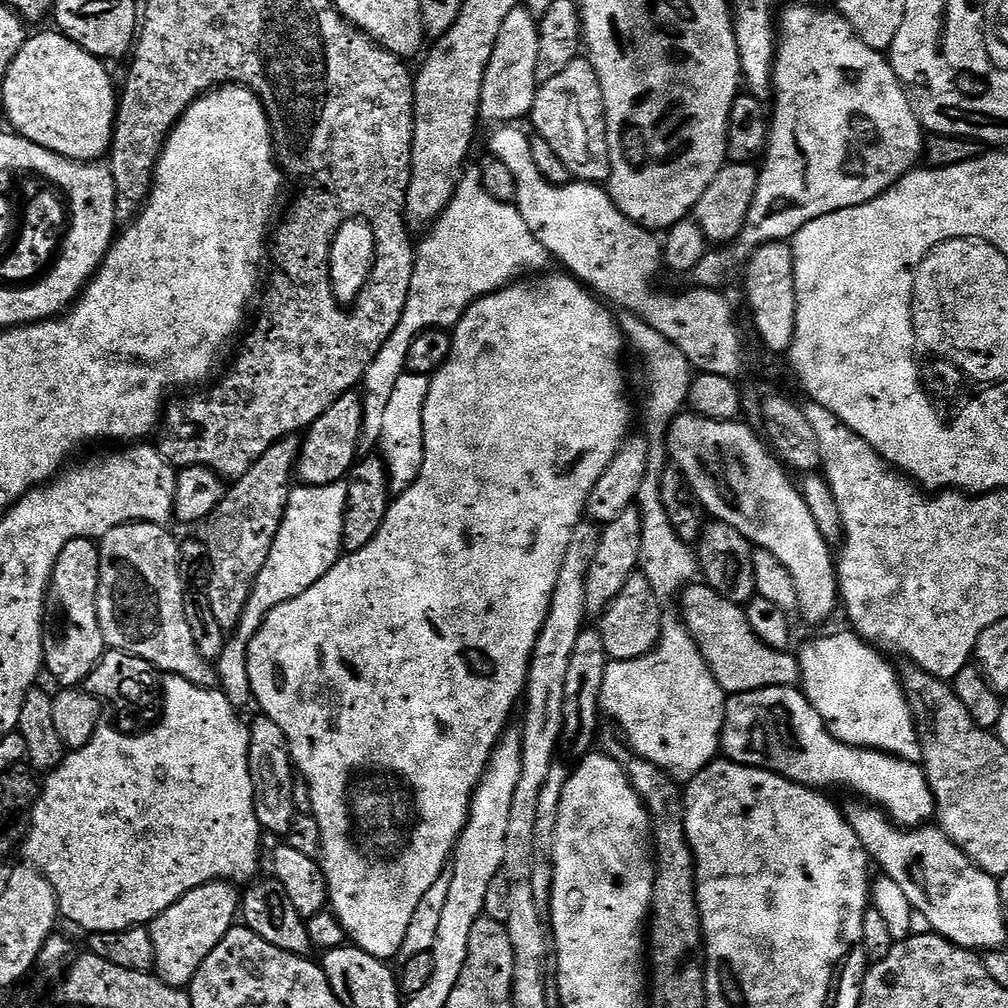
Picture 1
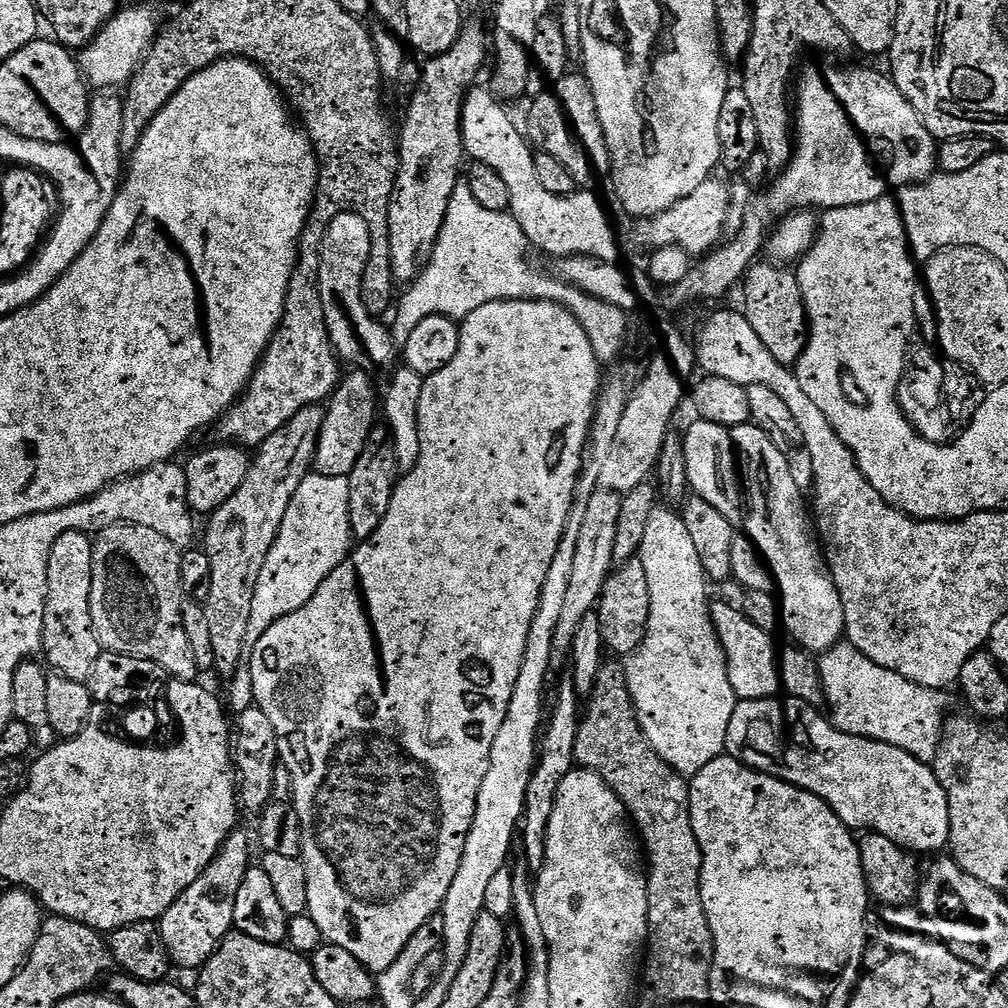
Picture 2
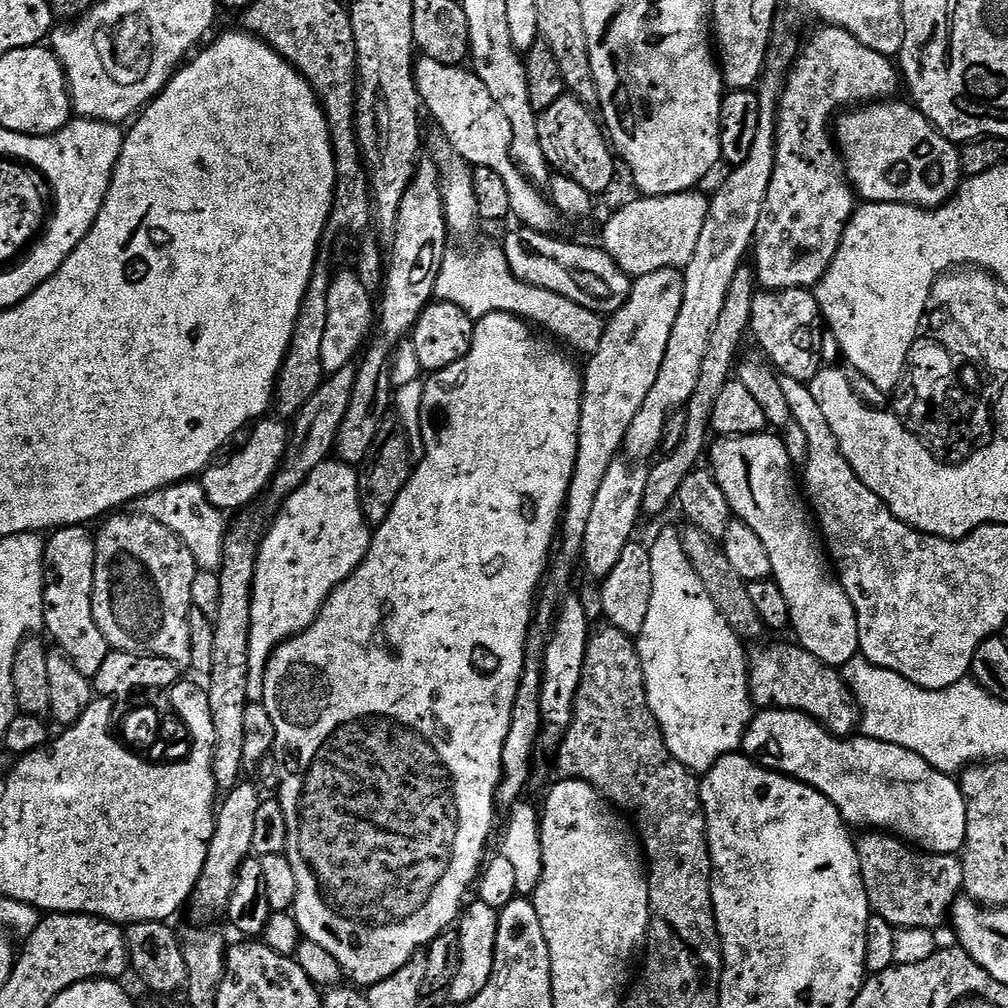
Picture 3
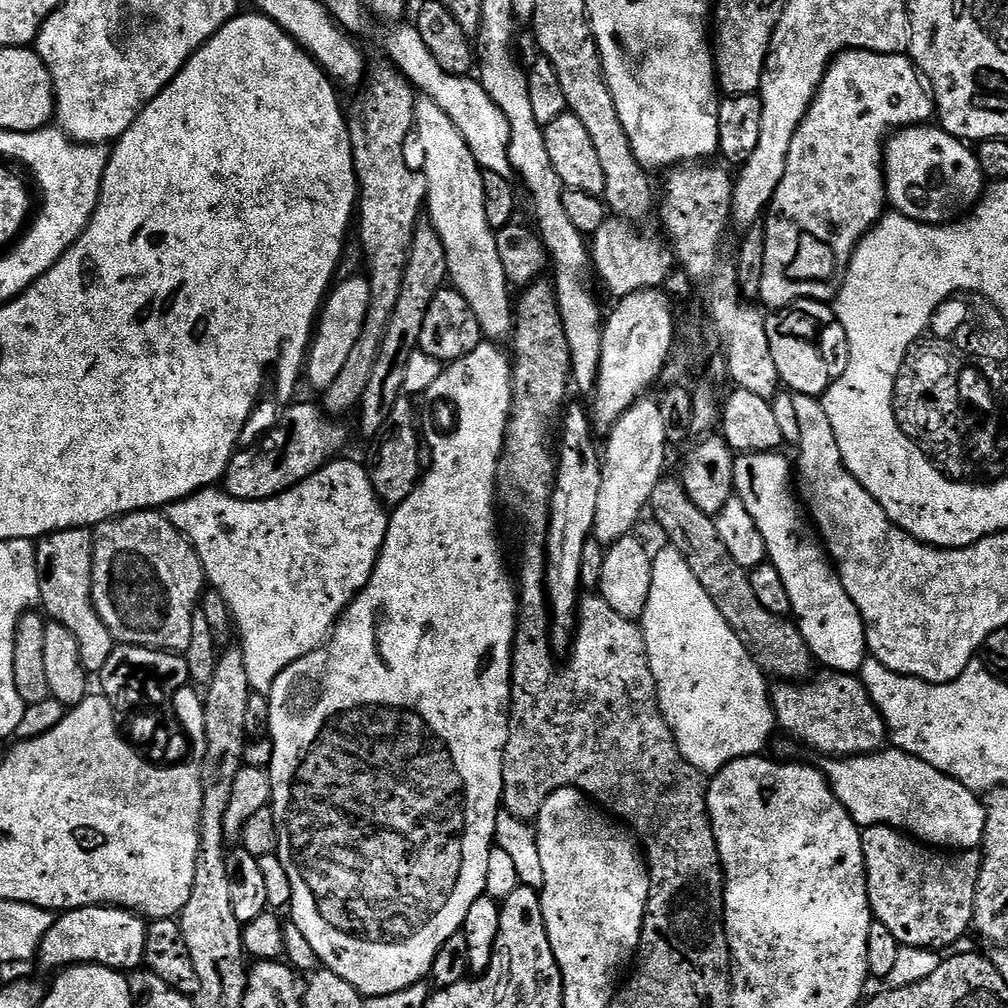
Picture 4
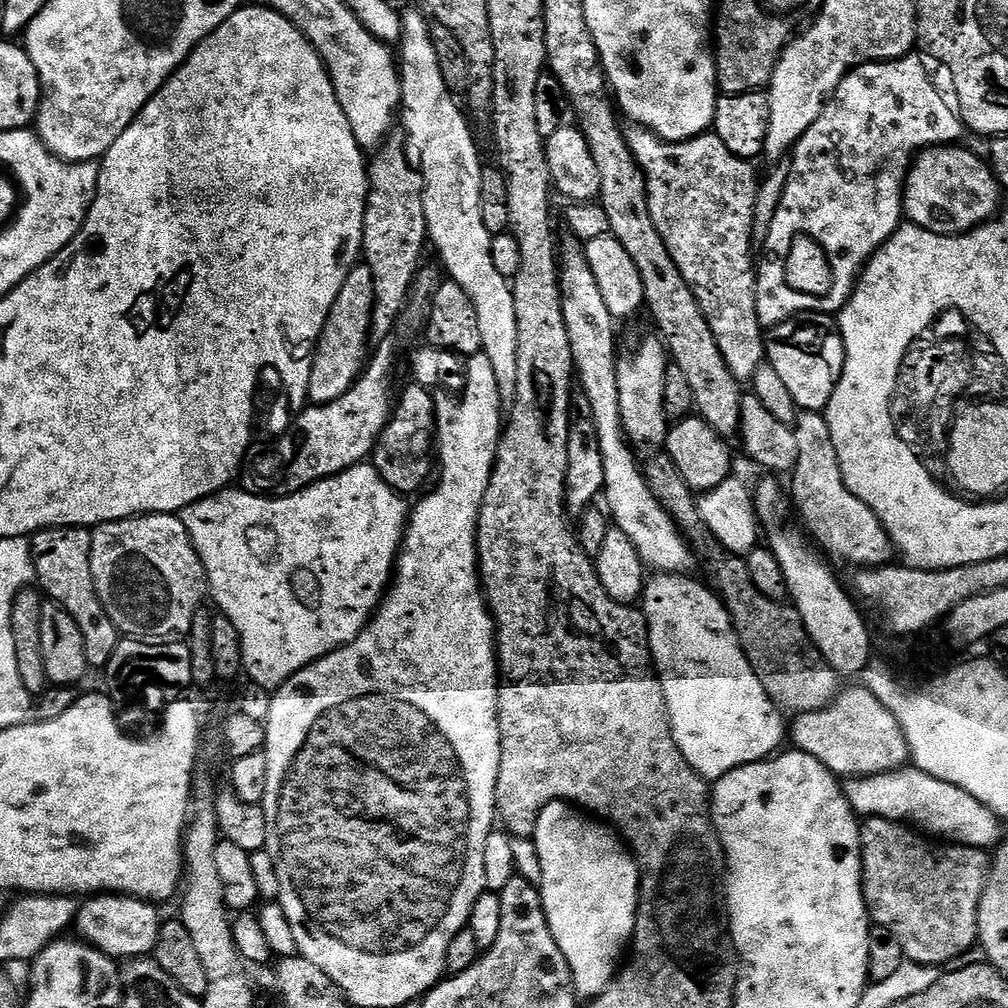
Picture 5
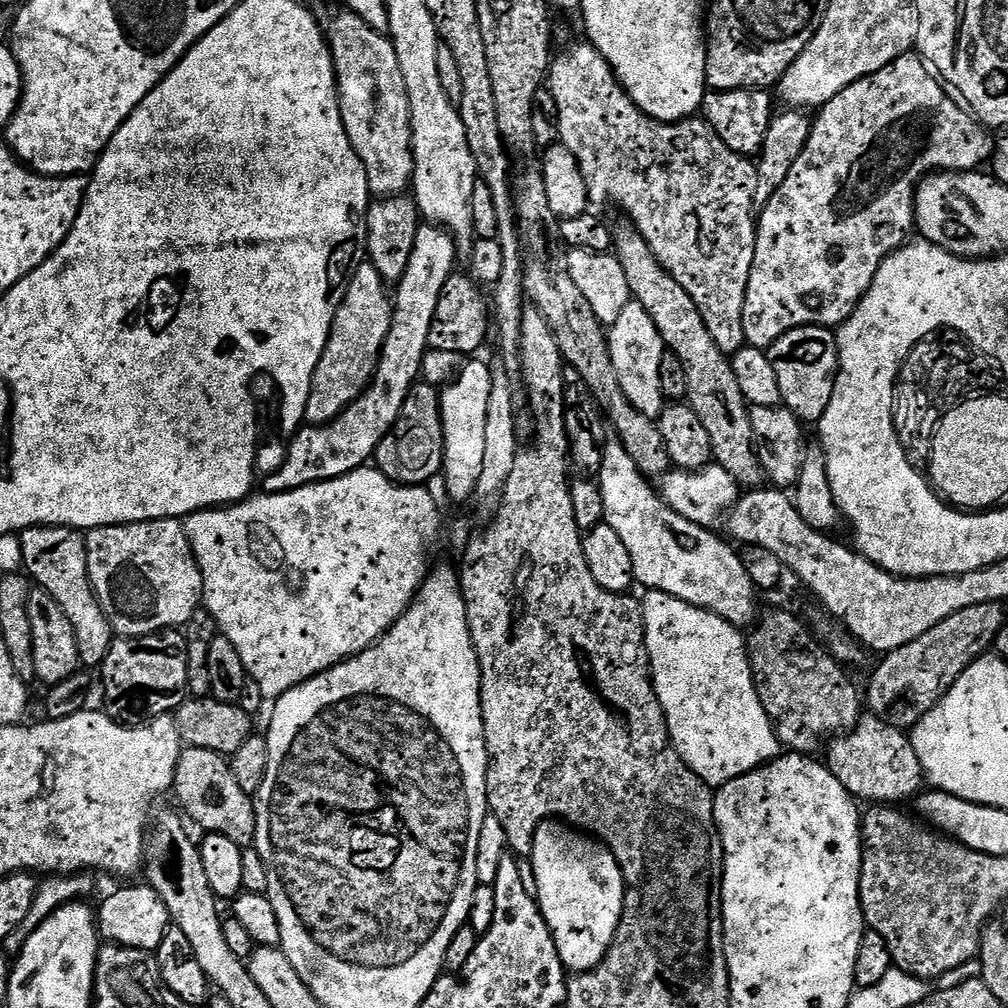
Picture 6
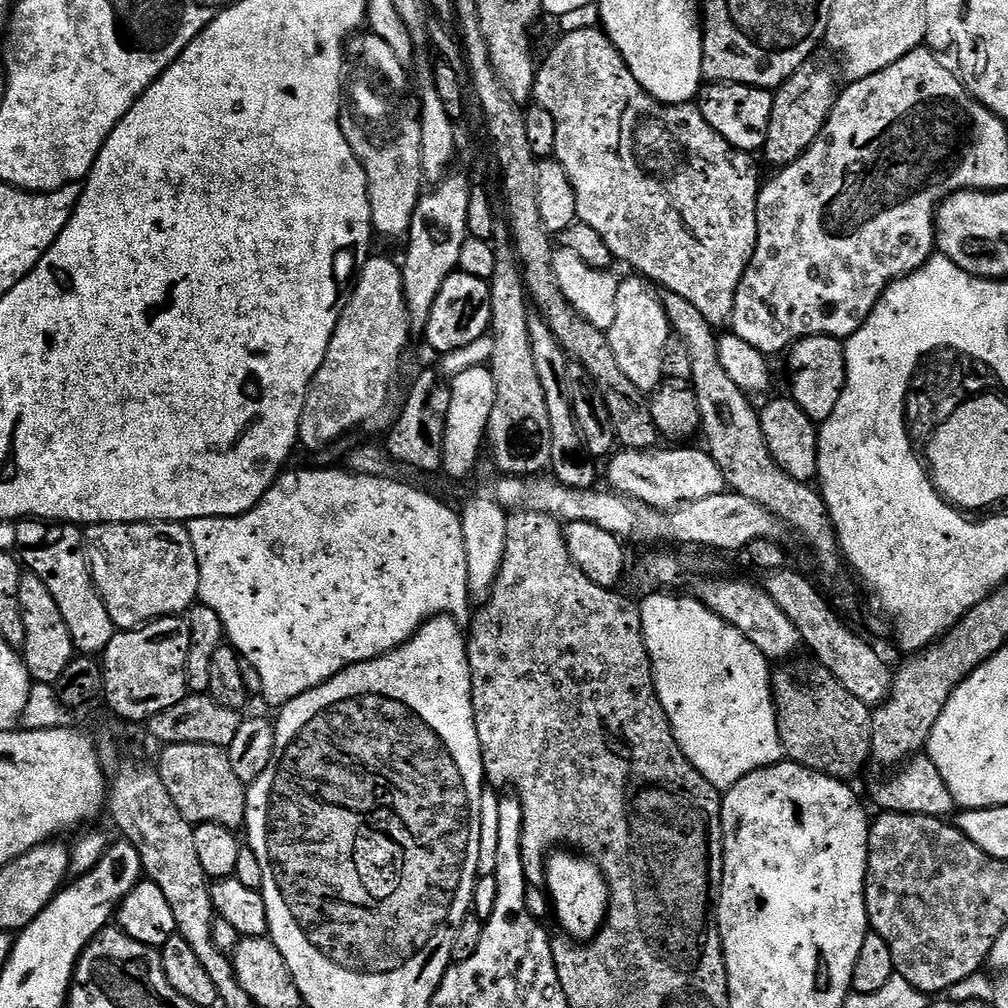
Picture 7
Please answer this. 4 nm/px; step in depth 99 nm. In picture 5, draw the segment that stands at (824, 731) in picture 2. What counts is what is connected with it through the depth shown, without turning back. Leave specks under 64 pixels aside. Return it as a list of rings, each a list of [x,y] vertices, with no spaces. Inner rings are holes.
[[[905,766],[897,772],[886,774],[857,776],[849,779],[842,791],[857,817],[877,816],[883,820],[903,822],[929,837],[956,846],[986,850],[990,844],[997,843],[996,835],[1002,827],[998,817],[982,806],[982,802],[966,794],[966,790],[950,782],[942,782],[915,766]]]

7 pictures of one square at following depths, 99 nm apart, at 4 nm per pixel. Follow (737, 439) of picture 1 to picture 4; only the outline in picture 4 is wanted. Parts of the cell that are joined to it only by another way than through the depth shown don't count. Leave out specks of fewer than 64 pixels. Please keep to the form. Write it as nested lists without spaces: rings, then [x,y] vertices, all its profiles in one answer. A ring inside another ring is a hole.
[[[779,451],[746,452],[737,455],[732,465],[732,486],[735,495],[739,497],[742,506],[749,512],[750,518],[753,519],[765,542],[767,559],[780,576],[782,586],[786,590],[786,598],[792,607],[791,615],[794,617],[795,626],[799,630],[801,638],[804,639],[804,644],[809,652],[819,663],[821,660],[828,667],[825,669],[831,670],[833,673],[859,673],[868,652],[868,643],[864,637],[864,623],[854,602],[846,594],[825,549],[818,543],[805,513],[794,495],[794,472],[790,467],[790,460],[780,455]]]

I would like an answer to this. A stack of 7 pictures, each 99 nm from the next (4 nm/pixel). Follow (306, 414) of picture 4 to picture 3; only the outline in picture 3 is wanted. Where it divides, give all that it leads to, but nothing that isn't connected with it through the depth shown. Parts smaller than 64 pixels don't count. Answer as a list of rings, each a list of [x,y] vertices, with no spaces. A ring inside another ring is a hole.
[[[261,419],[243,437],[245,440],[241,448],[236,448],[233,452],[228,452],[229,450],[217,452],[214,459],[204,468],[198,483],[204,488],[205,498],[214,507],[221,510],[244,508],[255,496],[260,496],[263,492],[265,495],[266,489],[271,485],[273,476],[276,475],[280,465],[284,463],[284,455],[288,449],[290,435],[289,425],[283,419],[268,419]]]

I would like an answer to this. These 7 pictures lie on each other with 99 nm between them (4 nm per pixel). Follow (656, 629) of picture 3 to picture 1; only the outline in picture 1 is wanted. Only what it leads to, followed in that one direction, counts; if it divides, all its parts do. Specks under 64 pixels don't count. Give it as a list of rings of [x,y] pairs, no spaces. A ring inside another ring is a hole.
[[[645,474],[642,478],[640,492],[636,495],[636,504],[642,518],[642,542],[640,543],[639,571],[654,586],[657,596],[667,598],[679,597],[689,584],[698,576],[698,556],[695,551],[670,526],[670,514],[666,514],[666,506],[662,506],[662,492],[658,474]],[[665,619],[660,625],[660,642],[652,651],[637,660],[611,661],[604,671],[600,706],[605,717],[613,716],[620,723],[631,751],[648,760],[677,781],[692,780],[703,768],[717,759],[721,751],[721,732],[724,722],[726,693],[716,681],[706,658],[702,656],[694,638],[688,633],[683,619]]]

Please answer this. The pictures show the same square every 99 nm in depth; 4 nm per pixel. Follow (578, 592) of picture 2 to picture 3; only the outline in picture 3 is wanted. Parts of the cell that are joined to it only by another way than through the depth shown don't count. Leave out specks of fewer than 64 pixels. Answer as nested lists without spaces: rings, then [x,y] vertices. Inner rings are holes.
[[[613,462],[602,484],[598,486],[598,494],[594,497],[594,506],[590,509],[590,520],[586,522],[586,538],[584,539],[584,554],[582,568],[592,576],[603,578],[610,574],[618,562],[622,550],[633,539],[632,531],[636,523],[642,520],[642,494],[646,490],[646,475],[643,471],[631,472],[627,463]]]

